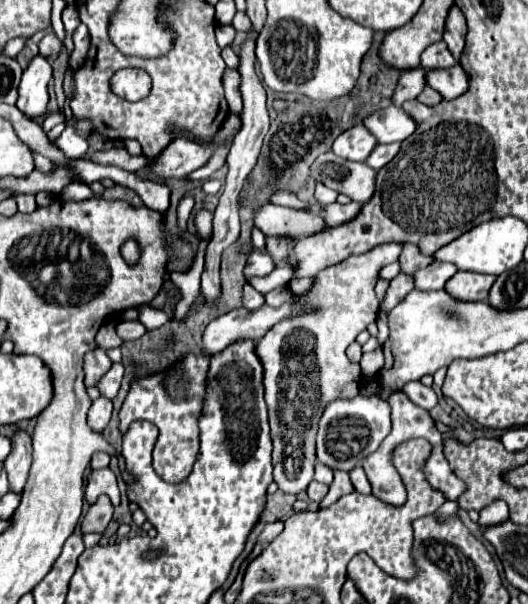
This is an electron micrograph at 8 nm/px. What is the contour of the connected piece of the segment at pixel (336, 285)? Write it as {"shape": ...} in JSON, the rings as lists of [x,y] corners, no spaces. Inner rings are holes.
{"shape":[[[390,242],[384,246],[376,246],[366,254],[350,256],[344,262],[330,266],[322,270],[314,278],[314,288],[310,294],[304,296],[306,302],[314,302],[316,312],[302,314],[298,318],[288,318],[286,322],[278,322],[278,326],[272,326],[264,338],[256,342],[256,356],[262,362],[264,368],[264,390],[266,390],[266,404],[268,404],[268,418],[270,418],[270,436],[272,436],[272,464],[274,464],[274,482],[282,492],[298,494],[306,490],[314,476],[314,464],[316,464],[316,432],[318,432],[318,420],[324,412],[324,408],[338,398],[354,398],[360,392],[360,364],[352,364],[346,358],[346,348],[356,340],[356,336],[366,330],[370,322],[378,316],[378,298],[374,294],[376,280],[380,276],[380,270],[396,262],[402,252],[402,244]]]}

